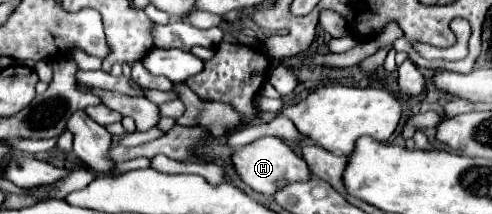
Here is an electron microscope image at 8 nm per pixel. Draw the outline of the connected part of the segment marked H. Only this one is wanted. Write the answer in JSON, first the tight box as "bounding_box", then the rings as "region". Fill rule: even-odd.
{"bounding_box":[232,137,310,195],"region":[[[262,137],[256,139],[250,145],[244,145],[242,149],[234,151],[232,163],[240,179],[250,185],[254,191],[264,193],[264,195],[274,195],[282,185],[294,183],[294,181],[306,181],[310,177],[308,165],[304,163],[302,157],[298,157],[282,139],[278,137]]]}

